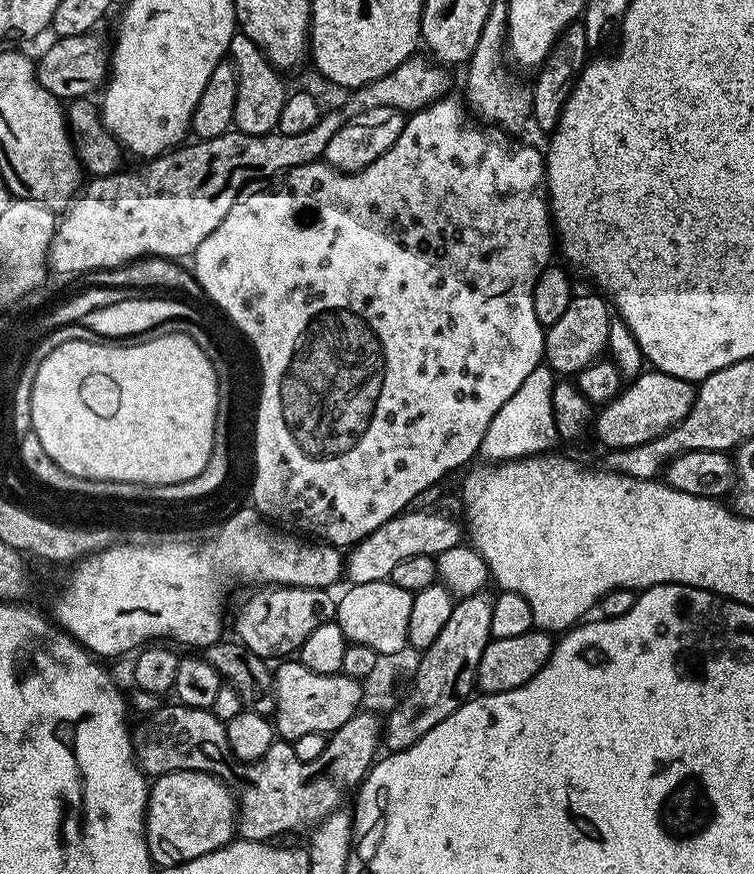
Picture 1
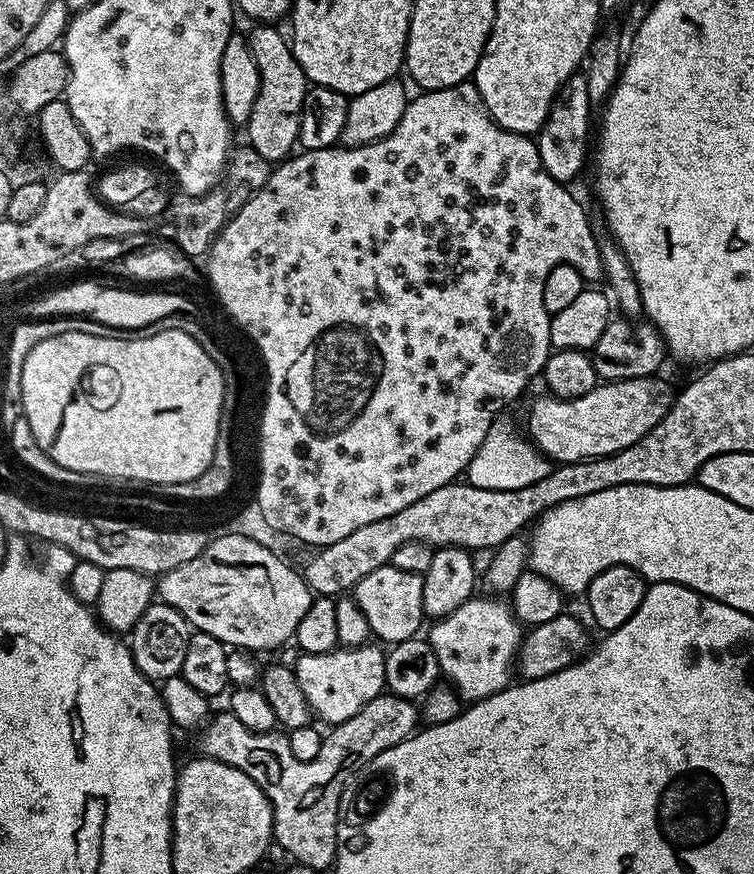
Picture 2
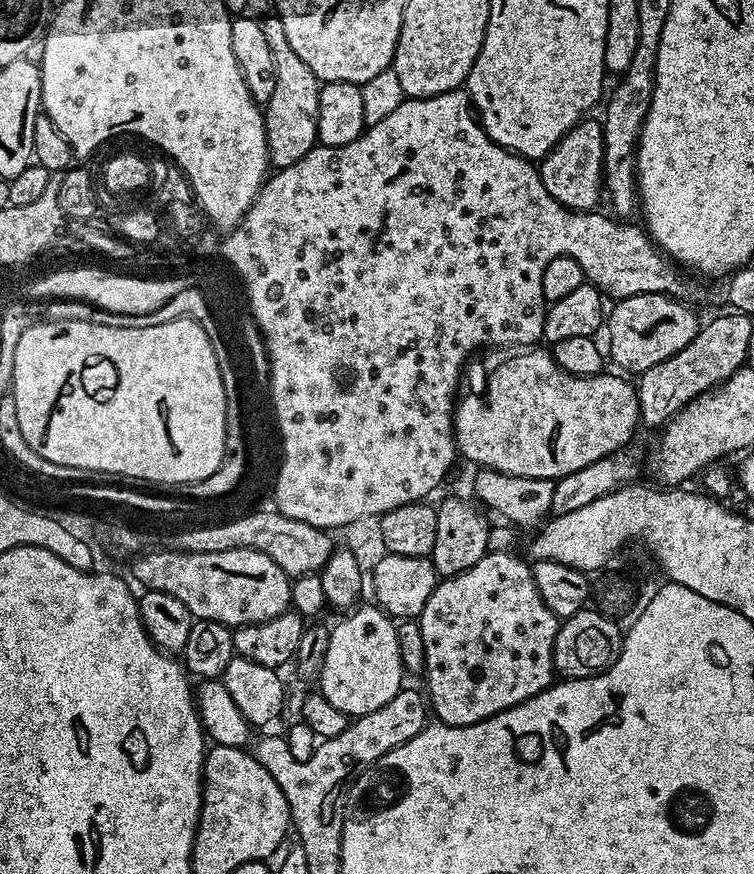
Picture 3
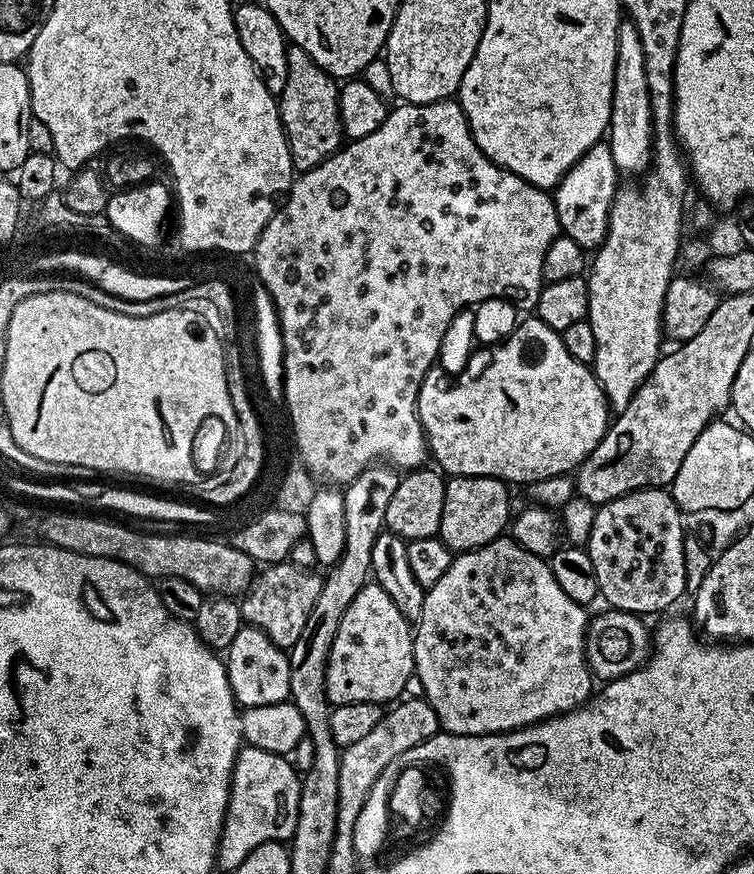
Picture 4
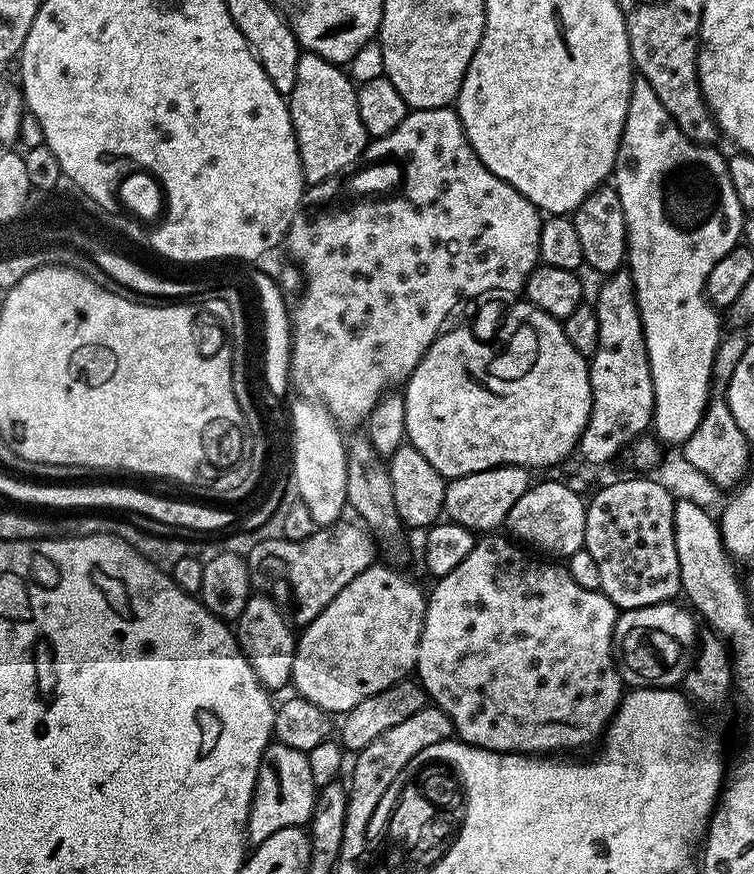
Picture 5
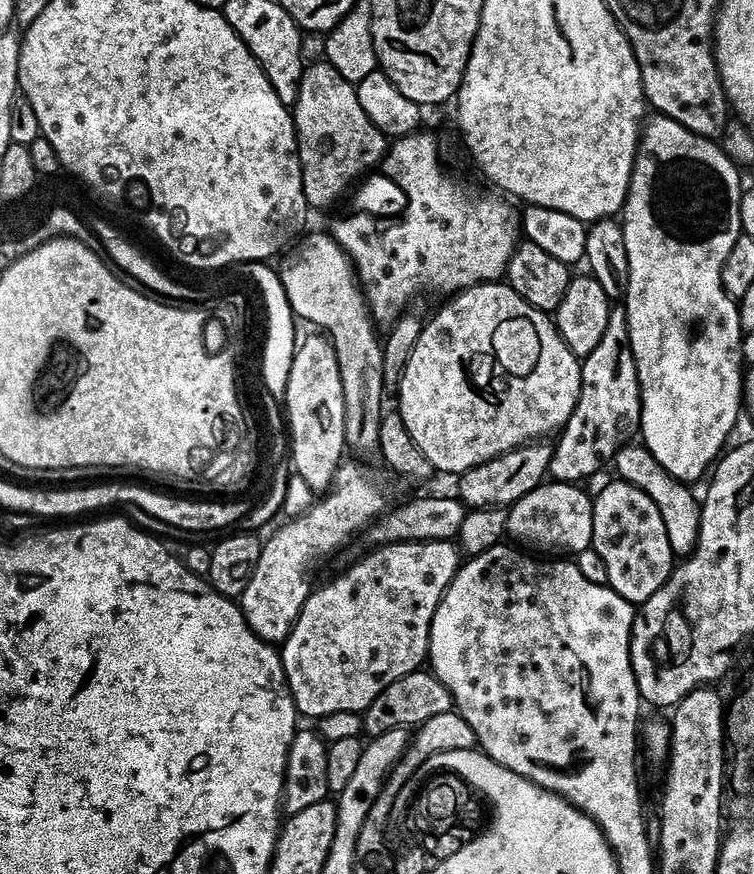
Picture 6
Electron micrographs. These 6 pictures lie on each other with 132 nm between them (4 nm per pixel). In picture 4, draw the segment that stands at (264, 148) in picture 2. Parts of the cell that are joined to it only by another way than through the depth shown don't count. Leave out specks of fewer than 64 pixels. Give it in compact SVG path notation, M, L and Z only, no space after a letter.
M292 46L286 54L286 86L278 97L280 117L290 146L292 167L297 173L318 166L342 144L337 81L306 50Z

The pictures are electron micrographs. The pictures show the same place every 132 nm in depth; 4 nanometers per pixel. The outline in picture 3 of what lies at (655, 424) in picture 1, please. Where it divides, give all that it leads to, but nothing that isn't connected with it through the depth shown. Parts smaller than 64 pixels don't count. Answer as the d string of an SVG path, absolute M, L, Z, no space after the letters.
M544 346L520 350L517 356L504 360L492 372L481 396L468 396L454 408L456 446L461 457L480 468L502 474L560 480L574 470L582 470L594 462L627 449L636 427L641 427L640 393L637 385L623 375L575 376L563 372L551 351Z

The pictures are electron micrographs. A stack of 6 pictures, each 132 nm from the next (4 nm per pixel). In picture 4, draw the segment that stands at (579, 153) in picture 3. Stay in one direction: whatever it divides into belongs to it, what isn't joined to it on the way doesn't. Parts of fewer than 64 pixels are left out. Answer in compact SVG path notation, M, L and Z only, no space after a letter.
M607 142L590 146L582 158L578 158L575 166L560 179L554 189L556 201L556 217L563 235L570 237L585 250L595 250L606 238L610 206L616 197L618 173L614 166L614 154L610 154Z

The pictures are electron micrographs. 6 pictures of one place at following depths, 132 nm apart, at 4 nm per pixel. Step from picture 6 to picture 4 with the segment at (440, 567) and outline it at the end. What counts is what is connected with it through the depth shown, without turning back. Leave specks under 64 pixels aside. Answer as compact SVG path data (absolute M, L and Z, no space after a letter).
M375 582L365 584L364 589L350 602L350 610L342 614L342 622L338 626L338 634L334 634L334 646L328 655L326 670L326 690L329 701L333 705L350 702L374 702L381 706L395 701L405 695L404 687L414 676L416 663L412 657L413 629L410 621L398 614L398 606L390 602L390 594L382 590Z

